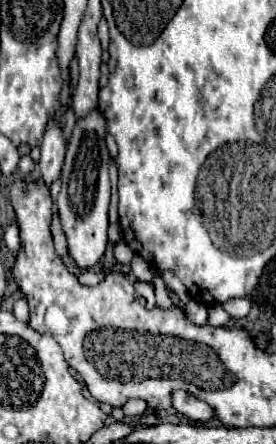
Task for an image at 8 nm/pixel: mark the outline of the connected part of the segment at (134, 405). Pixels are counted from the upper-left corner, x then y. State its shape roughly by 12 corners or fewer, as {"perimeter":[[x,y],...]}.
{"perimeter":[[128,400],[122,410],[126,416],[148,412],[144,400]]}

